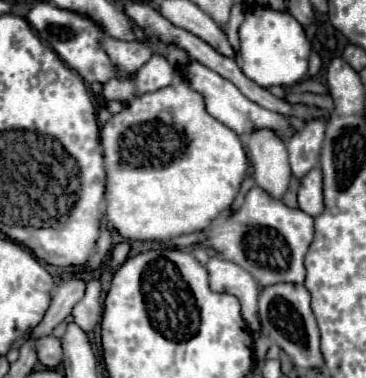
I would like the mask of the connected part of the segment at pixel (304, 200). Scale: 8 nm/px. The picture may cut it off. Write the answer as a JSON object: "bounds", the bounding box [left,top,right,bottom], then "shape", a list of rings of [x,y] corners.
{"bounds":[299,167,325,217],"shape":[[[321,167],[311,169],[301,179],[301,187],[299,187],[299,209],[305,211],[311,217],[321,215],[321,209],[325,209],[325,203],[323,203],[323,173],[321,173]]]}

